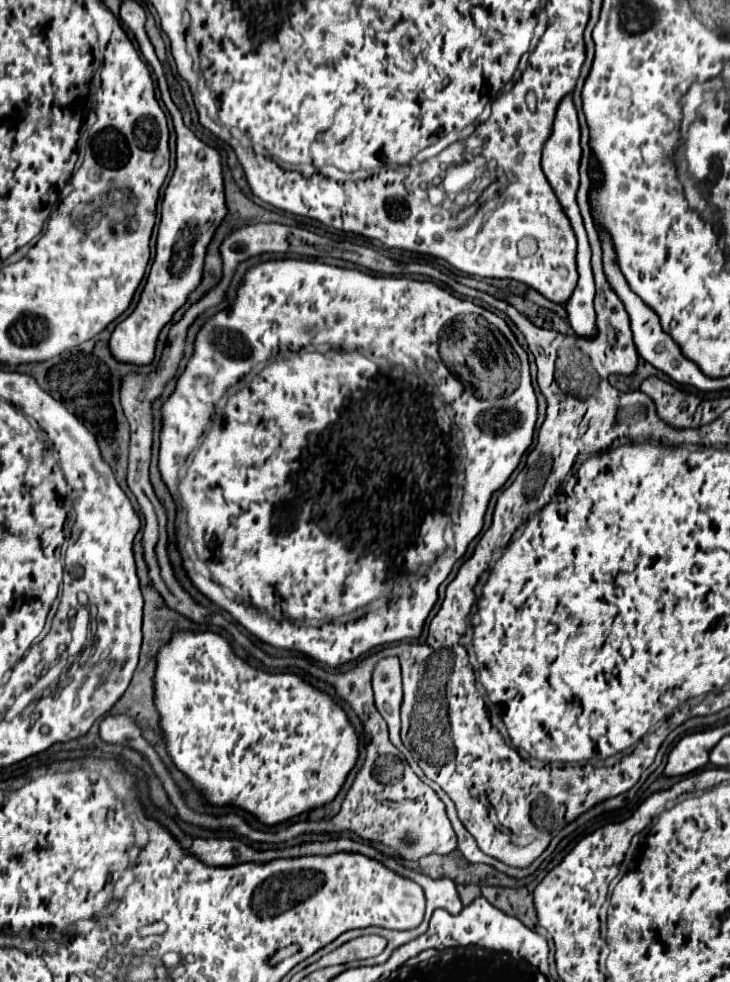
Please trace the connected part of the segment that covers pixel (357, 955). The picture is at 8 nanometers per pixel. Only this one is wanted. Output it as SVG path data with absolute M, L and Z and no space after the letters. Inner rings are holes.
M362 936L362 938L346 942L338 950L326 954L326 966L348 964L354 960L372 958L372 956L378 956L384 948L386 948L386 940L382 936Z

